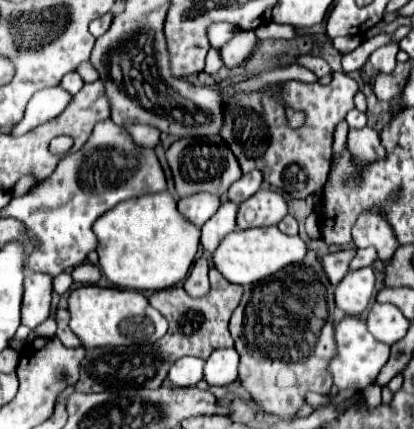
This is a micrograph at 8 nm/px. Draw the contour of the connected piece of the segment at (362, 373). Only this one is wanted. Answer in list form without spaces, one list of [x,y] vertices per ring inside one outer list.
[[[343,316],[341,320],[337,320],[335,322],[335,344],[337,344],[337,354],[329,362],[327,372],[333,376],[333,384],[339,390],[347,390],[347,388],[363,390],[363,388],[367,388],[369,384],[375,382],[379,370],[389,360],[389,348],[391,346],[385,342],[377,342],[377,338],[373,338],[369,334],[363,318]]]

